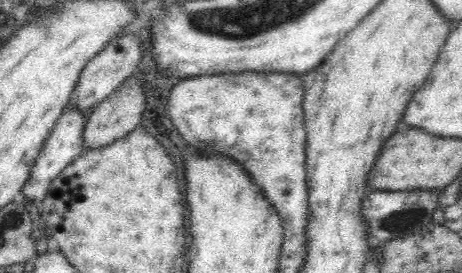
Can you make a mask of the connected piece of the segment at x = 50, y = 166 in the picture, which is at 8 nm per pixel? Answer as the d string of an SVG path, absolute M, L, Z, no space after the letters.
M68 106L59 116L57 123L53 126L49 137L44 142L39 155L36 157L35 163L31 168L29 177L21 189L21 195L38 203L43 201L43 195L47 193L47 189L52 179L59 175L59 171L66 165L69 165L75 158L84 151L83 132L86 126L87 113L81 111L77 107Z

